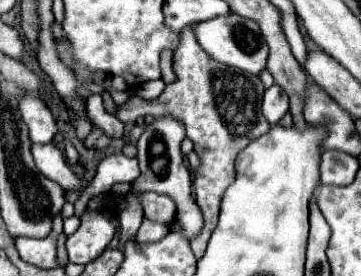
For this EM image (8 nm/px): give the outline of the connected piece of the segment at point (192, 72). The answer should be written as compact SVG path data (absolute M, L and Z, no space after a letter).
M193 24L185 26L179 34L179 46L173 54L175 82L167 84L163 94L155 100L143 100L139 96L131 98L125 106L117 108L117 118L121 122L135 122L139 116L173 116L185 126L187 138L195 144L195 154L199 156L199 168L195 170L195 200L203 210L205 226L197 238L191 240L191 250L195 258L205 254L211 232L217 226L219 204L227 186L235 180L235 158L237 154L255 138L269 132L269 122L261 114L261 96L265 92L259 76L237 72L217 60L213 60L193 36Z

